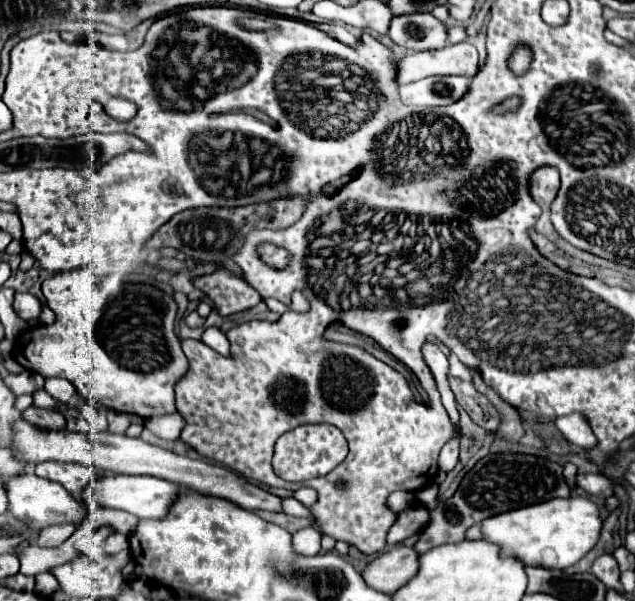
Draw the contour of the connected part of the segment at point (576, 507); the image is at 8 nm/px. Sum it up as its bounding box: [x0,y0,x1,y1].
[480,496,602,570]

